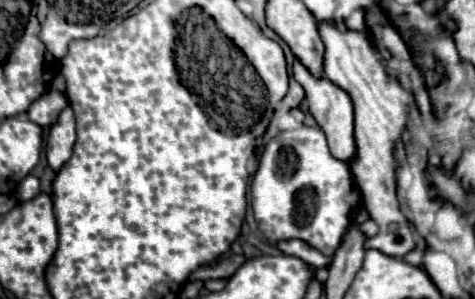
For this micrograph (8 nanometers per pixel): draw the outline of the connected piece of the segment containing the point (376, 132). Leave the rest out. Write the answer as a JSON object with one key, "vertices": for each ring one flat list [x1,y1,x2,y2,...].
{"vertices":[[320,24,320,36,326,46,324,54,324,76,338,84,354,104,354,138,356,138,356,162,352,162,352,174,364,194,366,208,370,218,380,226,380,232,374,238,366,240,366,248,380,250,386,256,402,258,414,248,414,230,408,226,406,218,400,212,396,198,396,160,392,156,394,144,402,138,404,124,408,122,410,96,398,84,398,80,388,78,382,56,374,44,358,32,340,32,332,24]]}

